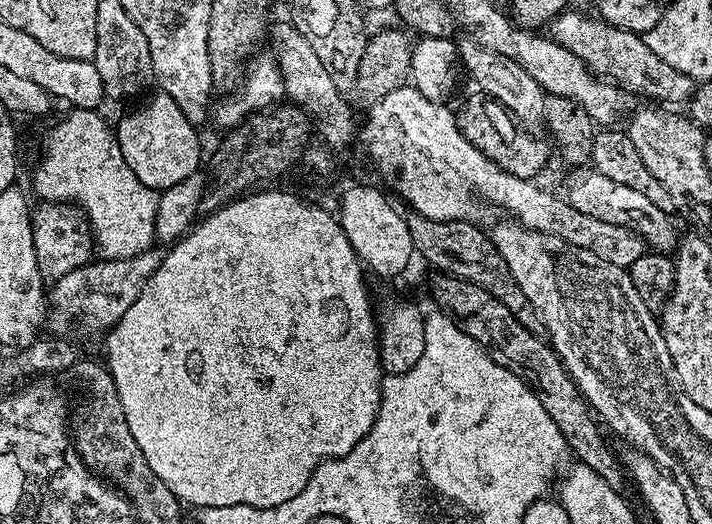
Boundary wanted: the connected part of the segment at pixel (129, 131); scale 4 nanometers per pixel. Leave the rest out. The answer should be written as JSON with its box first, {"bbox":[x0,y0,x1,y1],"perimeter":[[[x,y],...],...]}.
{"bbox":[115,91,201,190],"perimeter":[[[157,91],[153,100],[145,102],[141,108],[128,112],[115,125],[116,140],[122,150],[122,158],[134,170],[138,182],[147,188],[163,190],[182,182],[201,171],[200,166],[200,136],[197,125],[191,124],[178,110],[178,102],[164,92]]]}

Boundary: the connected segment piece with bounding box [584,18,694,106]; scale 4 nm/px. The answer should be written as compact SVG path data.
M599 18L590 19L590 26L596 39L596 49L586 53L584 63L589 68L601 73L609 72L604 74L623 85L629 93L641 92L644 96L653 96L656 99L653 101L663 102L668 106L680 106L692 99L694 82L686 74L674 70L674 66L662 62L662 58L658 58L658 54L654 54L654 50L644 44L643 35L627 32L625 28L616 28Z

